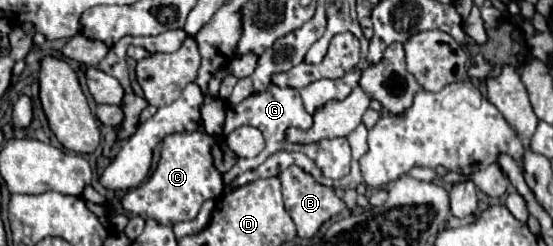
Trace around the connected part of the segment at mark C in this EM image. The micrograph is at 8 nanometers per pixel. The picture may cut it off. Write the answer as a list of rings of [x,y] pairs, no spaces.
[[[182,131],[166,135],[162,141],[162,153],[156,171],[140,187],[130,189],[124,195],[122,207],[134,215],[140,215],[142,219],[156,219],[158,223],[170,227],[178,221],[194,219],[204,201],[218,199],[224,189],[222,175],[212,163],[212,143],[214,139],[204,131]]]

